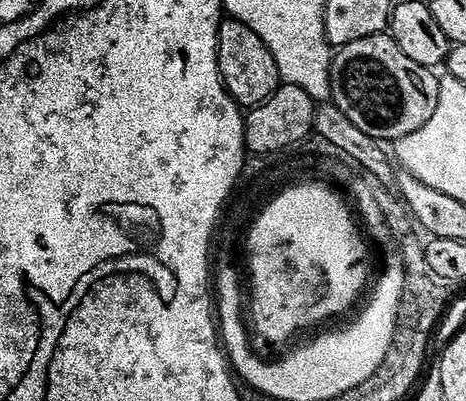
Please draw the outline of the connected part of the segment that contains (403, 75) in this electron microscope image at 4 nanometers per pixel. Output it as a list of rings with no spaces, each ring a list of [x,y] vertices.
[[[389,31],[356,38],[356,42],[348,42],[334,53],[328,60],[328,96],[357,129],[381,142],[397,142],[404,134],[420,130],[432,118],[438,97],[438,76],[420,66],[420,62],[412,62],[396,46]]]

